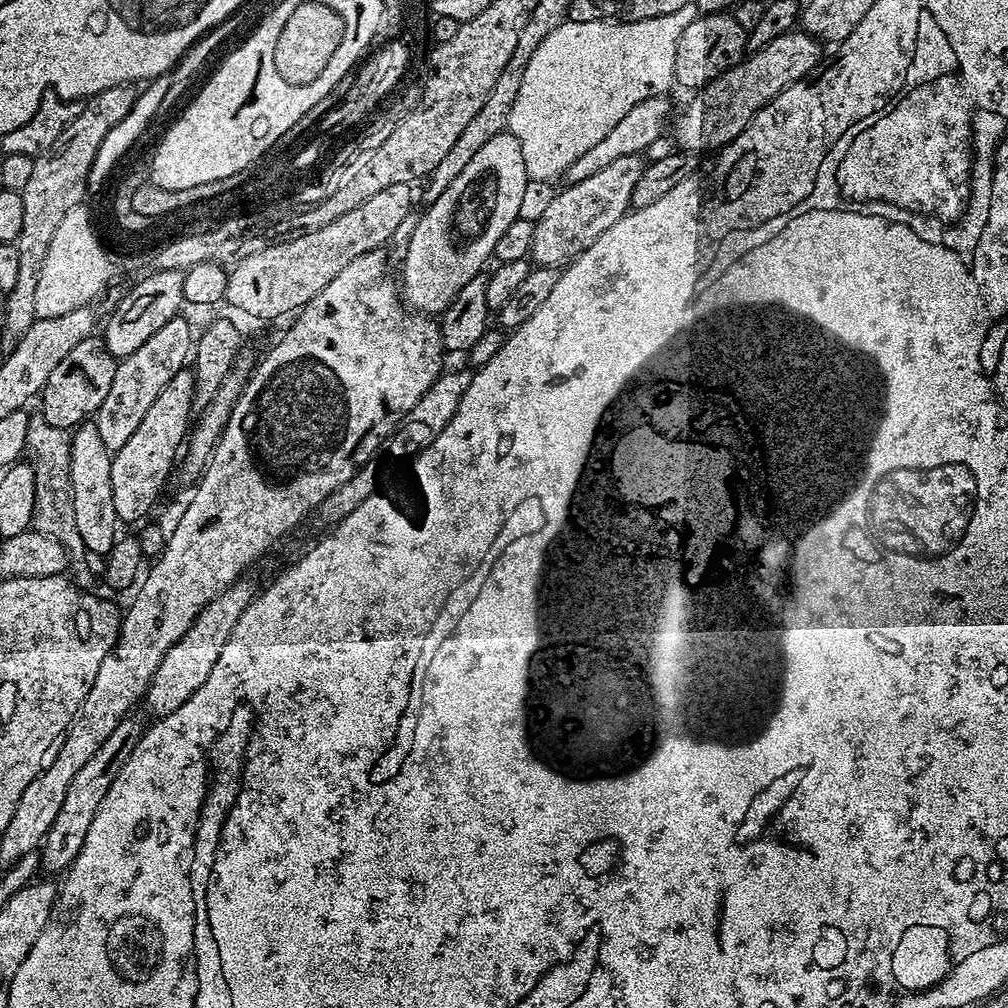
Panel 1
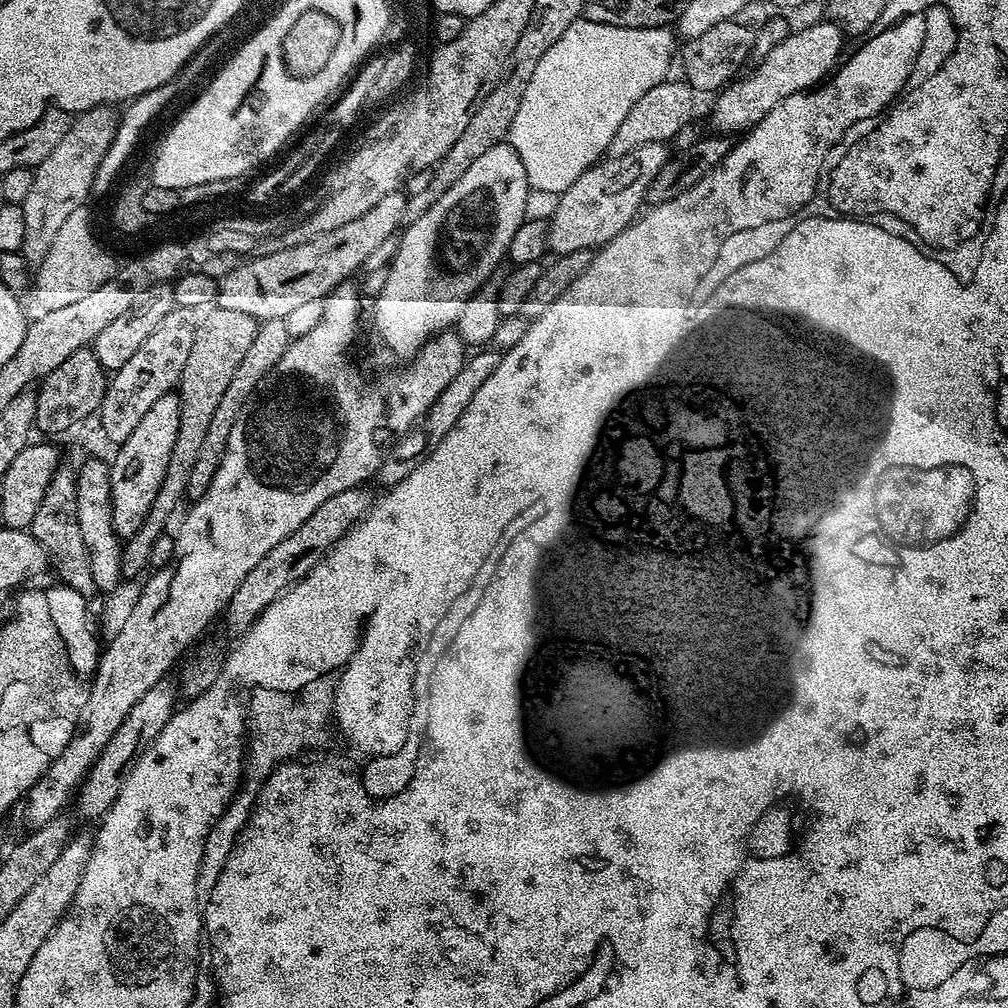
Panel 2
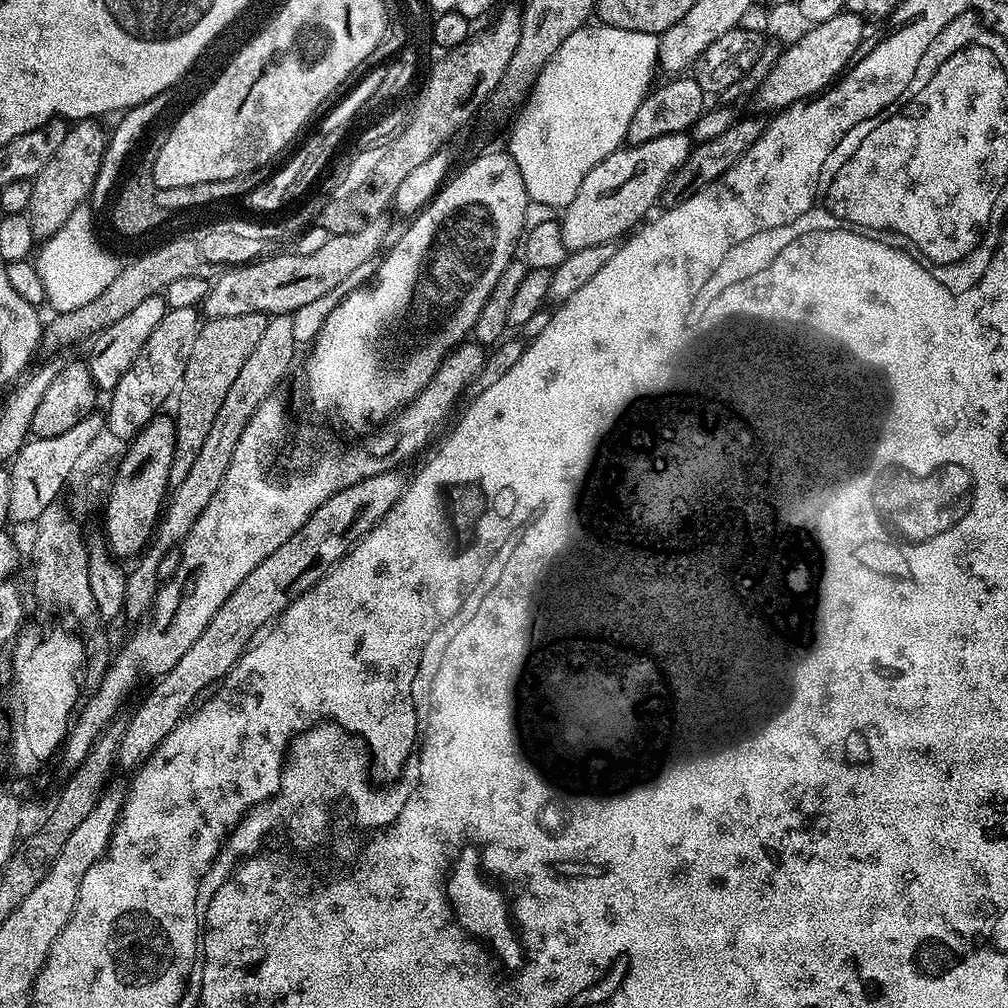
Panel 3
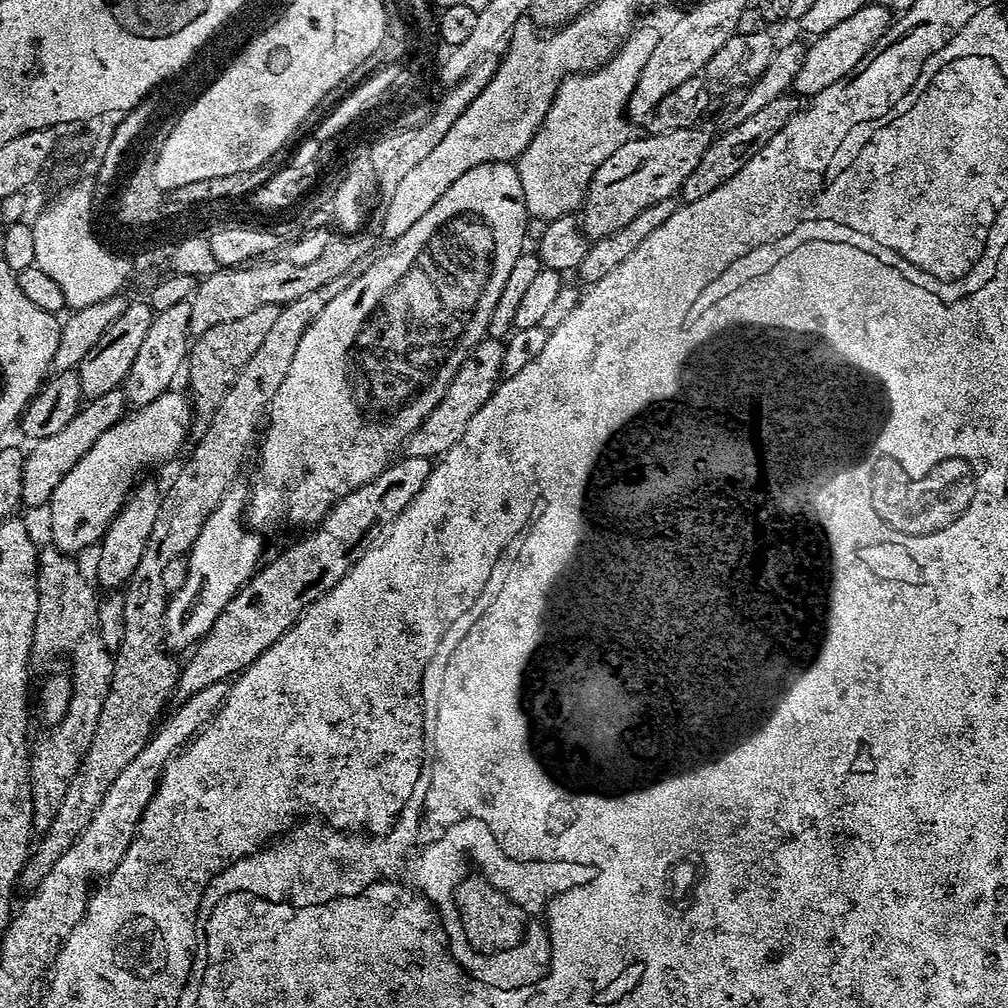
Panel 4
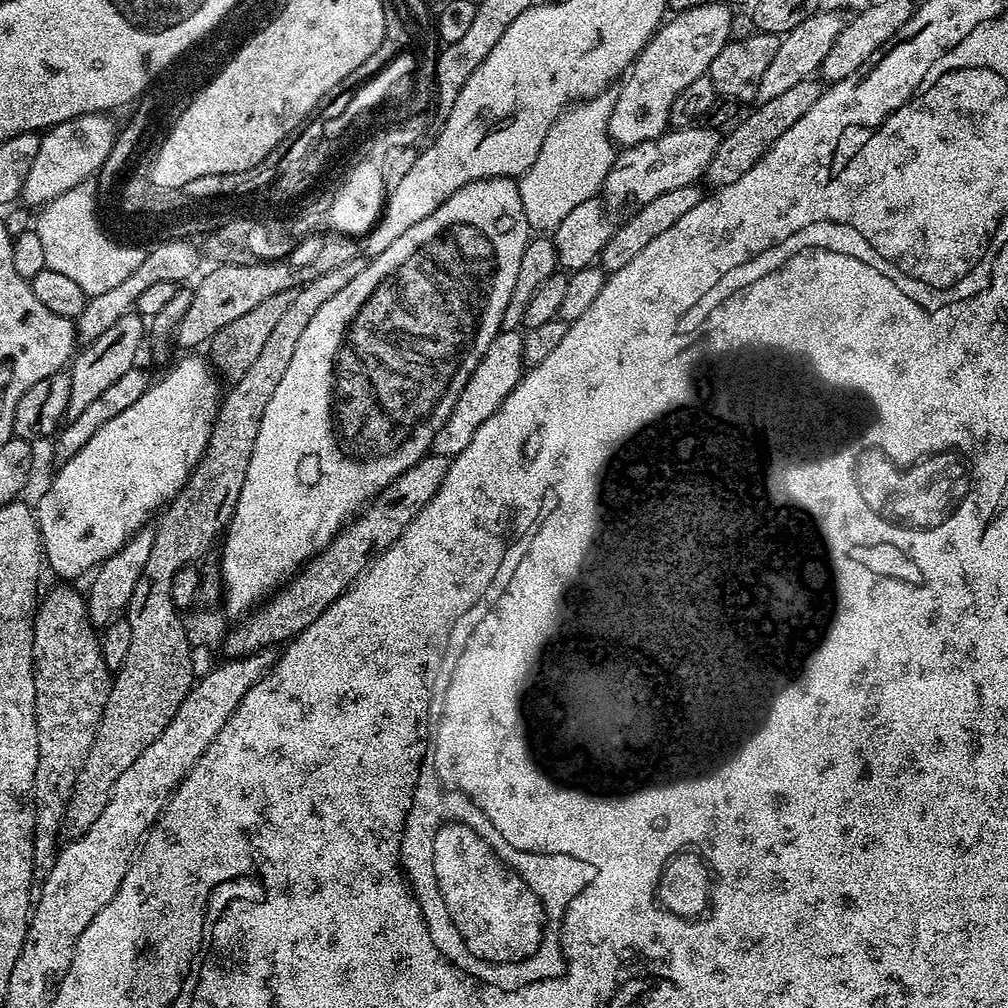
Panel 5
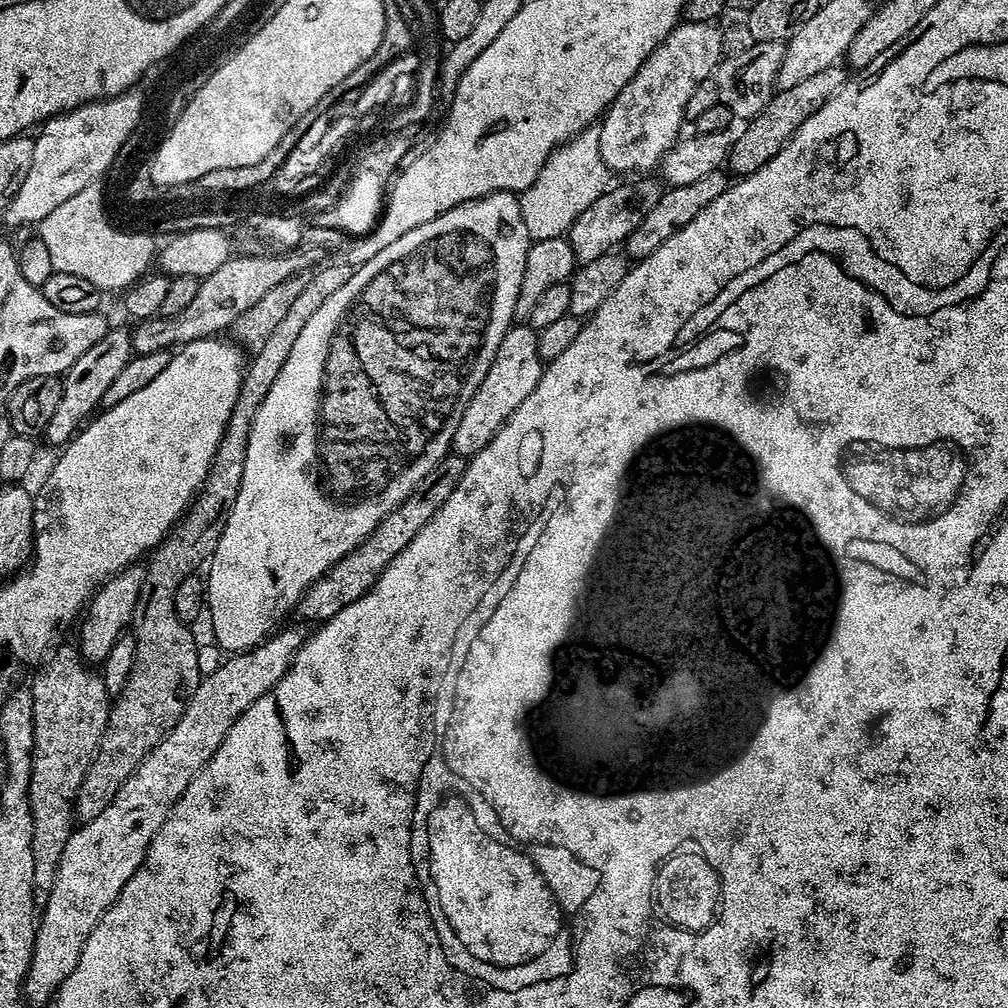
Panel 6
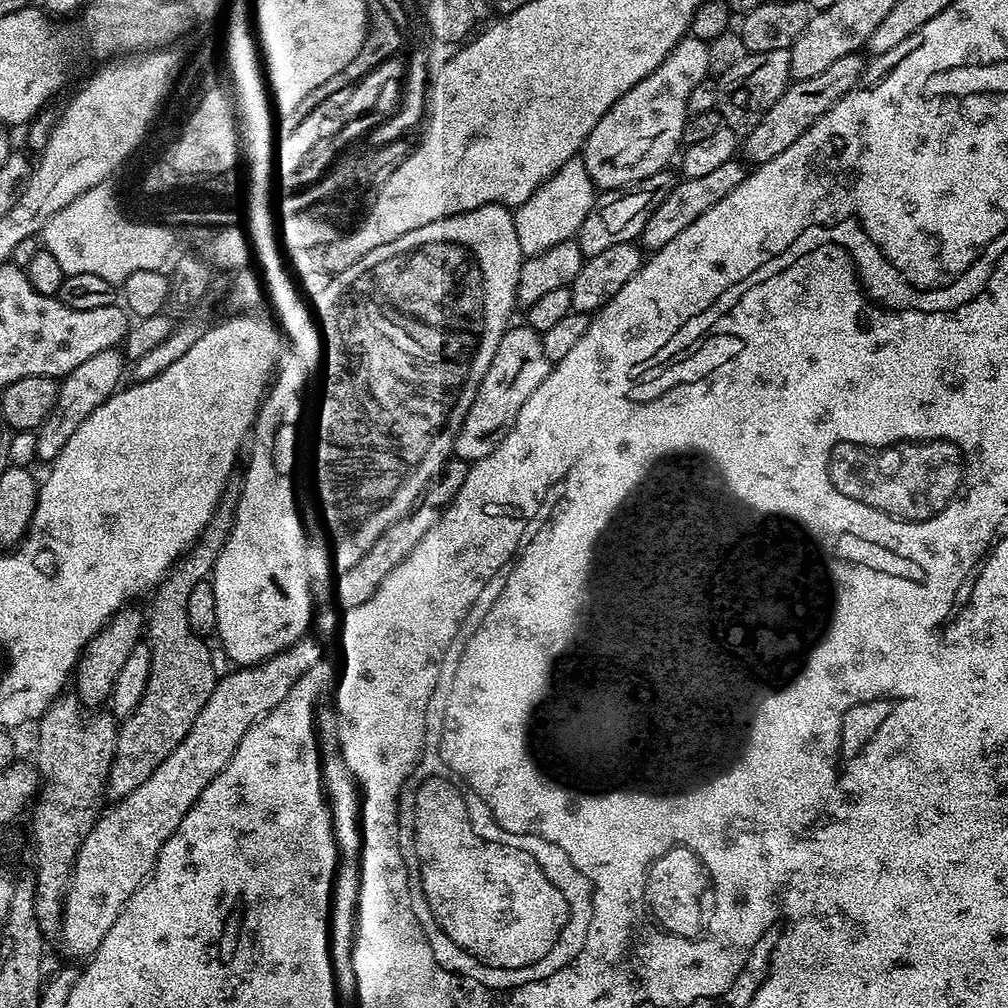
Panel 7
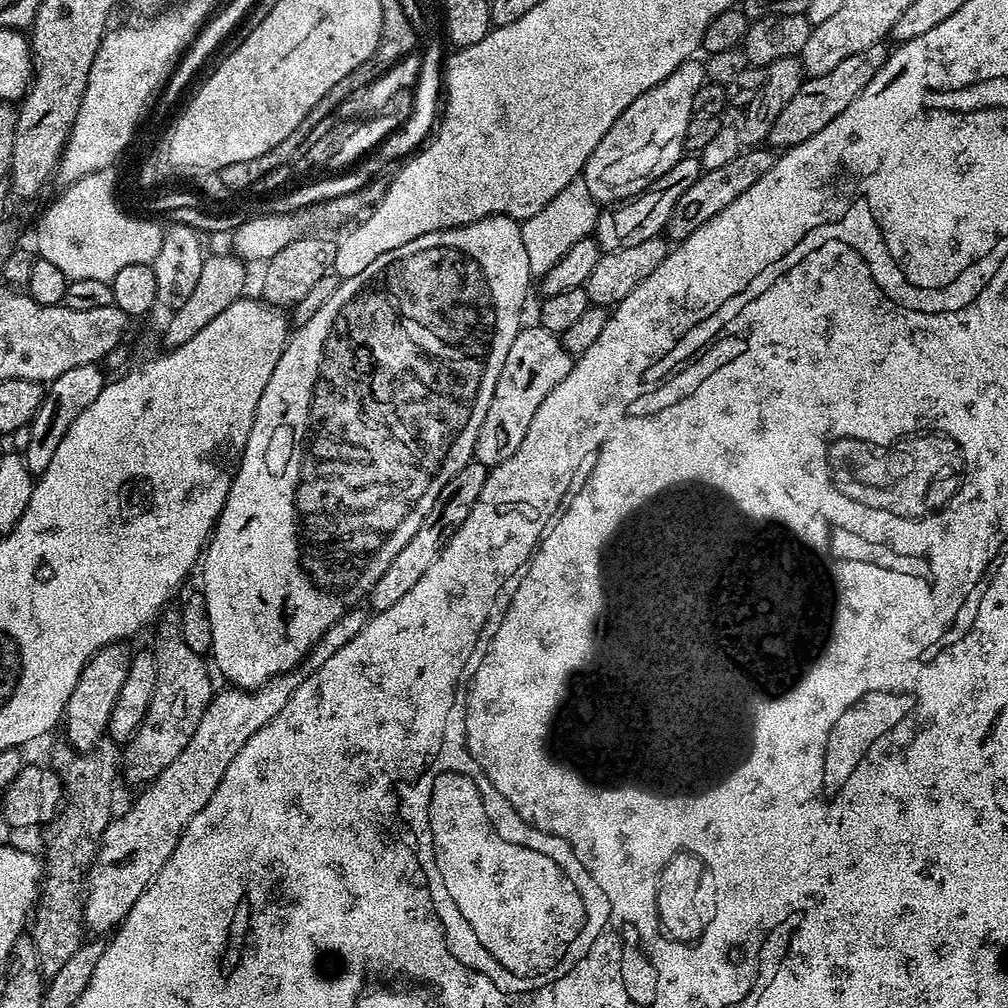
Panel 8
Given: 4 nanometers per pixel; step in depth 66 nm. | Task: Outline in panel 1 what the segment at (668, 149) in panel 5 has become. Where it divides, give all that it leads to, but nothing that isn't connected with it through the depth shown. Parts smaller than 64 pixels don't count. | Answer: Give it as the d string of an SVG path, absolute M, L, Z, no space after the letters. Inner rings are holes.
M640 156L618 158L606 169L555 193L553 202L534 223L531 263L537 267L560 268L585 252L631 209L634 188L645 165Z

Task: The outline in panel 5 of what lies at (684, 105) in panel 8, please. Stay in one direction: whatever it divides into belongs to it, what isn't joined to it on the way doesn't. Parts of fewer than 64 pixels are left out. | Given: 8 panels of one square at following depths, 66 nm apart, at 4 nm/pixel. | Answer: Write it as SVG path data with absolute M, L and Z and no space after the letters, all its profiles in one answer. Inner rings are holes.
M706 2L697 8L675 13L672 21L661 23L623 77L620 93L615 93L608 123L608 135L613 145L630 148L647 140L657 140L669 131L670 110L678 94L682 94L694 78L705 75L710 62L718 58L732 35L733 15L733 9L724 4Z

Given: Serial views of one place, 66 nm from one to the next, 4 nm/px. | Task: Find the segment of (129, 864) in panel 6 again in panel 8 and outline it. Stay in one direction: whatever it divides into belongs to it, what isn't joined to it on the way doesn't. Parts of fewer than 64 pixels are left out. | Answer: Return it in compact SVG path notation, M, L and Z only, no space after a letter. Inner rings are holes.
M357 606L349 608L348 613L334 622L322 634L322 638L304 657L298 668L286 672L282 676L275 676L265 682L260 688L241 690L231 686L225 687L225 692L217 691L208 703L208 709L202 714L202 722L198 722L198 730L194 730L194 738L158 774L156 780L148 781L144 792L124 813L117 815L108 829L102 834L100 846L96 849L96 856L92 859L92 867L88 869L86 877L86 891L84 893L84 922L89 933L111 933L120 927L120 923L130 914L130 906L138 902L138 898L148 888L151 882L162 870L174 852L178 838L184 833L184 827L206 806L210 794L222 782L222 774L226 774L226 766L234 762L234 754L242 750L242 746L266 722L270 722L286 706L286 702L298 690L298 686L306 676L314 674L338 650L366 626L370 618L367 607Z

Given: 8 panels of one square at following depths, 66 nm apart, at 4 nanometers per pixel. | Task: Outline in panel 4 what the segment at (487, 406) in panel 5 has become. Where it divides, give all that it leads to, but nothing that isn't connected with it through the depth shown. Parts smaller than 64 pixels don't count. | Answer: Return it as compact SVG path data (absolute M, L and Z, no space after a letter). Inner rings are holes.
M485 338L474 349L474 354L462 362L462 366L450 382L442 402L432 411L420 429L410 438L404 441L402 448L409 456L426 456L439 458L454 447L466 434L466 426L474 414L478 414L480 407L486 403L496 389L496 385L502 376L502 358L504 357L505 341L500 338Z

